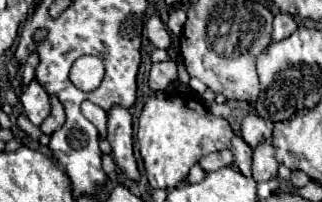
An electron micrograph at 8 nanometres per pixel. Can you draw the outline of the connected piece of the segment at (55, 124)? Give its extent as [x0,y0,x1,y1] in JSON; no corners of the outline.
[41,96,65,136]

